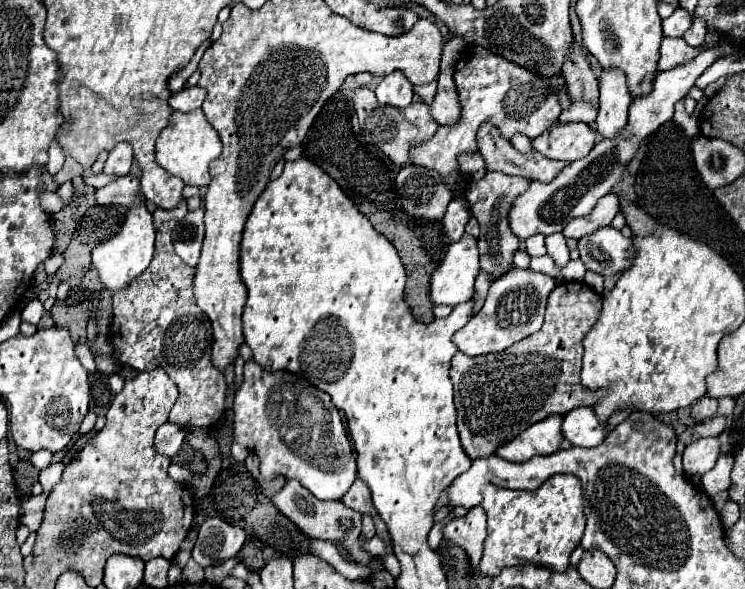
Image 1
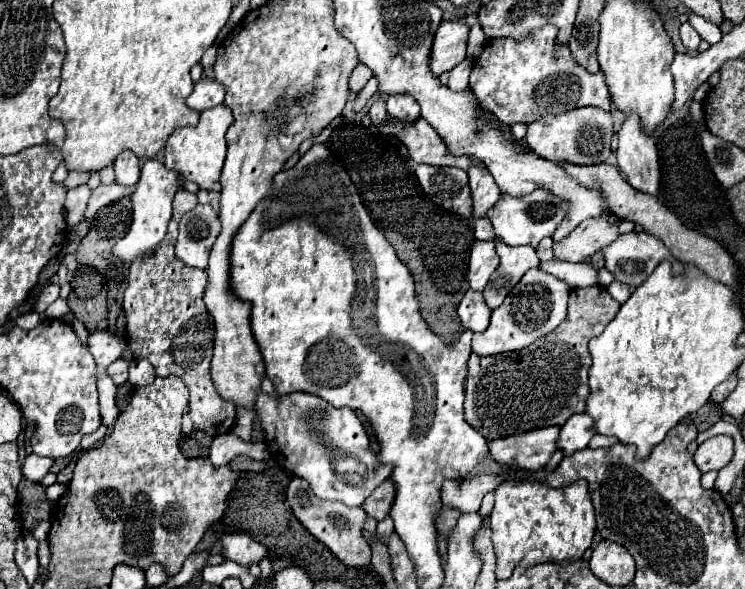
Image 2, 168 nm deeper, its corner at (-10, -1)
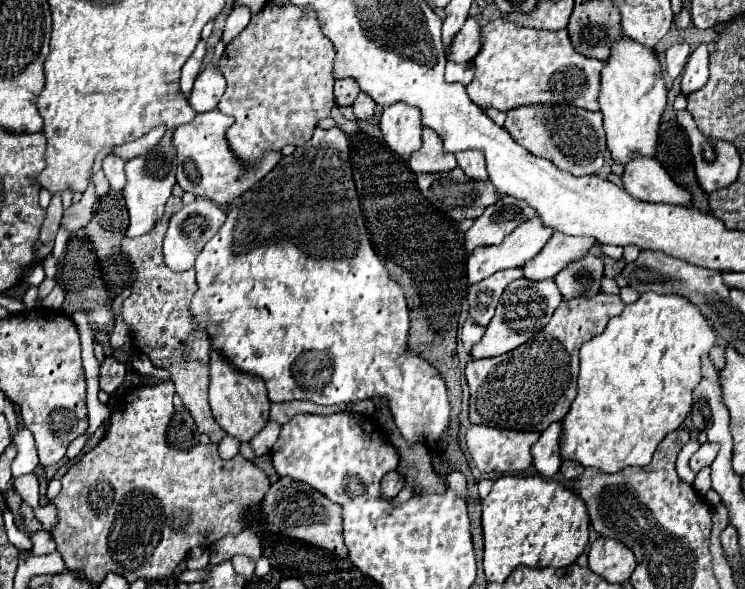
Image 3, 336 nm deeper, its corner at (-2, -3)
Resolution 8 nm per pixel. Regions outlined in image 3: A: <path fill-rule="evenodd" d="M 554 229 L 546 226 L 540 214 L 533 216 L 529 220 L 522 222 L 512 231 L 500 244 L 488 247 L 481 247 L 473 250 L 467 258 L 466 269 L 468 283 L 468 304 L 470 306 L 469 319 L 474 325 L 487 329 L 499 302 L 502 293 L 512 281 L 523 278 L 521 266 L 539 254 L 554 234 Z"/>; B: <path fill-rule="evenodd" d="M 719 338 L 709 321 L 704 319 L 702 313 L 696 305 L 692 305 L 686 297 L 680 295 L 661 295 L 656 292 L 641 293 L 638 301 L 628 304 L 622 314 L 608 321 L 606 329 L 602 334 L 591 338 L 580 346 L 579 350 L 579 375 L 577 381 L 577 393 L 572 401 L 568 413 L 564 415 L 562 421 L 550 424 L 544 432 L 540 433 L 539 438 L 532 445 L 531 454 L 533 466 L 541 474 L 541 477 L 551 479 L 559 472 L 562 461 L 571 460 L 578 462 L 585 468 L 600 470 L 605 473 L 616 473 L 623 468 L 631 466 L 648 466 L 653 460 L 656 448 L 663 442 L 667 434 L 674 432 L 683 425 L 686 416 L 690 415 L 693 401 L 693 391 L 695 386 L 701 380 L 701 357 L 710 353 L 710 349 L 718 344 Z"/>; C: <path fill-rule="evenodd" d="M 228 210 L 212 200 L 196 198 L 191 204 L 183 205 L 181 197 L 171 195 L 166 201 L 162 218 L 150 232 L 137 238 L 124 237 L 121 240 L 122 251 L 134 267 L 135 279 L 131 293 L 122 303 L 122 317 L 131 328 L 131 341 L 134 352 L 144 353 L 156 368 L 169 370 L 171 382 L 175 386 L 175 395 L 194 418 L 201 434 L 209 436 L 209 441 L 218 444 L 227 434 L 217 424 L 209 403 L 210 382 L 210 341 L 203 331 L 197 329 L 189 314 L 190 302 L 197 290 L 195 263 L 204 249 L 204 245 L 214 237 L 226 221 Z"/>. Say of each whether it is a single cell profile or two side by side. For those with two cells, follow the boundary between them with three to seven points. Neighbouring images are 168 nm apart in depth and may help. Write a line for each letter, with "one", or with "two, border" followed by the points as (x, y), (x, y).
A: two, border (520, 267), (499, 269), (470, 285)
B: two, border (560, 422), (561, 429), (558, 447), (559, 456), (562, 460)
C: two, border (183, 205), (169, 218), (162, 241), (162, 256), (171, 269), (194, 268)

